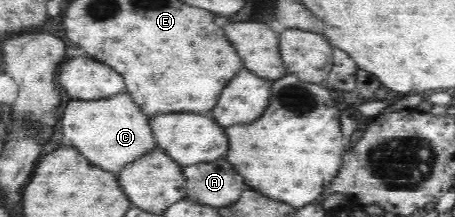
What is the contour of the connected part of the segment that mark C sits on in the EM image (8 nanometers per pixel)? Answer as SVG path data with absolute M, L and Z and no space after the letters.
M116 94L112 98L95 101L70 100L66 102L58 121L60 134L74 146L90 164L106 170L118 172L128 162L146 154L154 148L154 138L148 128L148 118L132 104L128 94Z

